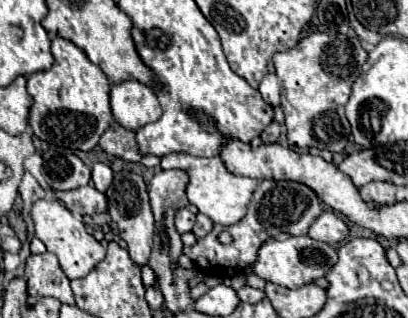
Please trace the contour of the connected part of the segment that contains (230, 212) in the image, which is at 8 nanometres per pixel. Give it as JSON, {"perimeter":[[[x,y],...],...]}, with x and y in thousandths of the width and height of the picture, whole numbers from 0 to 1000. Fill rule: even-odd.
{"perimeter":[[[414,481],[395,500],[395,531],[453,531],[463,544],[463,588],[458,588],[463,638],[473,638],[493,670],[502,670],[522,701],[551,714],[600,682],[610,626],[630,588],[630,563],[561,544],[537,487],[507,500],[507,494],[473,494],[463,481]]]}

